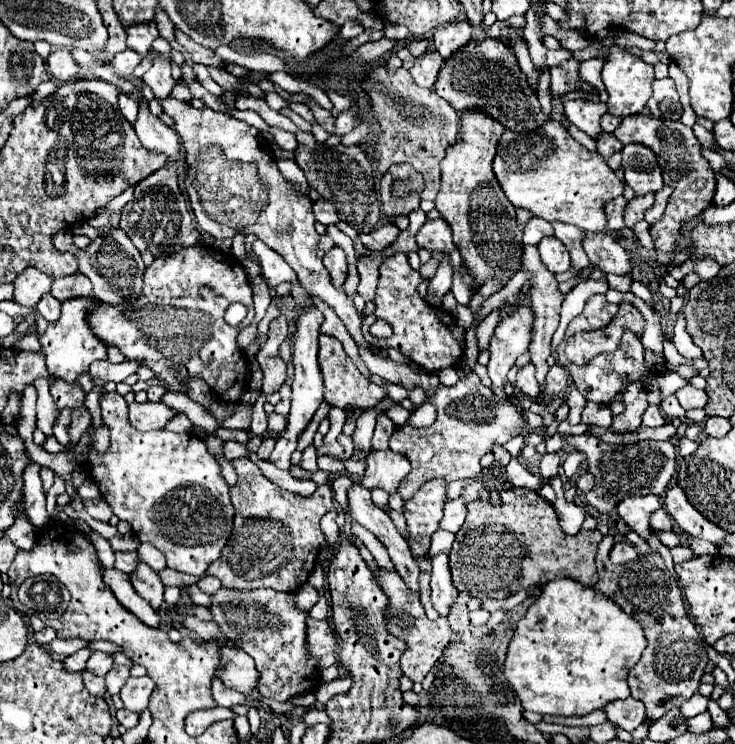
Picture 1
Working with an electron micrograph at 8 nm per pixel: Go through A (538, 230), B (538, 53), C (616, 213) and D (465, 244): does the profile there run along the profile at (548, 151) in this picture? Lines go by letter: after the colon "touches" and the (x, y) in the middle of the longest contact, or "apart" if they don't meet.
A: touches (541, 218)
B: apart
C: touches (604, 210)
D: touches (496, 177)

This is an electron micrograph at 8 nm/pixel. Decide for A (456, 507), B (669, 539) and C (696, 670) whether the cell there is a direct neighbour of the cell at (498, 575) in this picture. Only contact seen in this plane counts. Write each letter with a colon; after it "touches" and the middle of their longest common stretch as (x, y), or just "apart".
A: touches (464, 519)
B: apart
C: touches (595, 562)

